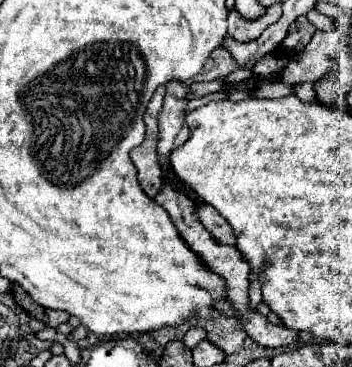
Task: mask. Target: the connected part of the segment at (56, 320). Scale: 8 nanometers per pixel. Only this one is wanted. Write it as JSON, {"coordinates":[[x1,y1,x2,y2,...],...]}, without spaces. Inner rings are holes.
{"coordinates":[[45,311,45,315,47,315,45,325,47,327,53,327,53,329,57,325,61,325,61,323,67,323,67,319,69,319,69,315,65,311]]}

